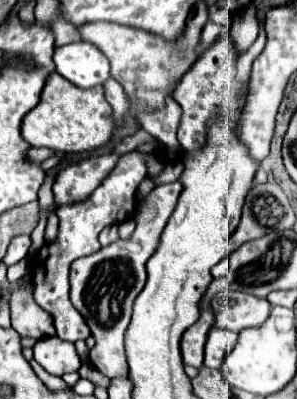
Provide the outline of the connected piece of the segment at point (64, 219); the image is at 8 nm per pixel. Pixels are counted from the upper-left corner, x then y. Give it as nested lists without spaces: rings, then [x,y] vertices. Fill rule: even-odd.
[[[129,152],[123,154],[117,162],[117,166],[111,170],[111,174],[103,180],[103,184],[85,200],[75,204],[68,204],[56,209],[59,218],[59,230],[57,238],[49,242],[39,256],[45,256],[41,260],[41,276],[43,280],[37,282],[33,288],[35,302],[53,316],[53,324],[57,330],[57,336],[67,342],[77,342],[77,340],[87,340],[91,336],[91,330],[79,310],[69,300],[69,266],[73,260],[81,256],[89,256],[101,248],[97,236],[105,226],[121,224],[127,218],[133,216],[135,212],[135,192],[139,184],[147,178],[147,162],[141,152]]]

